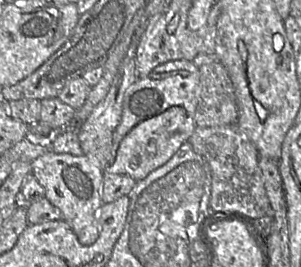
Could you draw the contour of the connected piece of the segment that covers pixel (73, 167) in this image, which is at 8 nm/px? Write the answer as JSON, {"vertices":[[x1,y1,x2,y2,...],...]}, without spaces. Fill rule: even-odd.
{"vertices":[[106,145,94,153,82,156,50,151,31,162,31,174,43,187,44,197,60,209,62,219,68,223,83,245,93,244,99,236,99,223,95,212,103,204,102,184,111,148,112,145]]}

